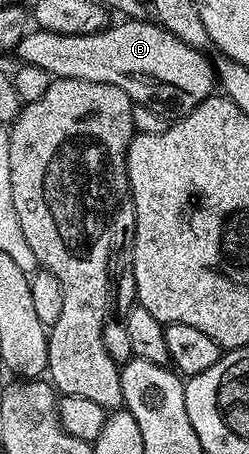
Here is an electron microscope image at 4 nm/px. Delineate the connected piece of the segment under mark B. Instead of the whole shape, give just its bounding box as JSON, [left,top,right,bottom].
[16,19,216,117]

